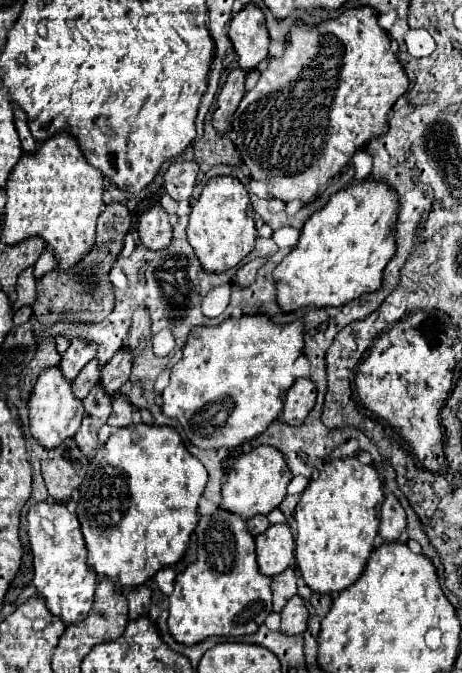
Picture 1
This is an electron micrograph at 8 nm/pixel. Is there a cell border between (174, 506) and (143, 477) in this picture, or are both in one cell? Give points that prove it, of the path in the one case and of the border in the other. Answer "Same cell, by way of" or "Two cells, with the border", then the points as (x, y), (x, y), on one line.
Same cell, by way of (180, 496), (144, 488)

